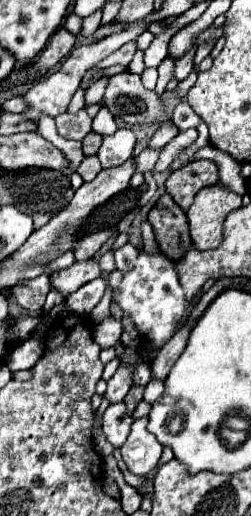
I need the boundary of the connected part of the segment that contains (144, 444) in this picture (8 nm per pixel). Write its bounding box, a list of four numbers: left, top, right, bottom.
[121,417,163,475]

